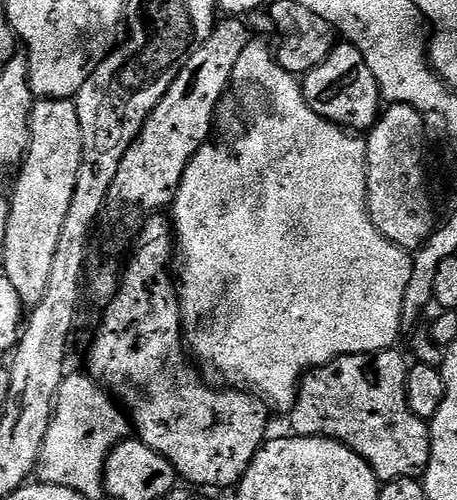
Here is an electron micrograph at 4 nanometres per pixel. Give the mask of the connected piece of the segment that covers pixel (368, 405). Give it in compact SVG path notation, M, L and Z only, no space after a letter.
M392 348L389 350L378 350L376 354L346 354L345 356L341 356L340 358L335 358L329 364L325 364L324 366L319 366L316 370L312 370L303 375L303 380L299 384L299 395L297 396L297 400L295 401L295 406L289 412L289 418L291 418L291 426L296 435L300 438L332 438L334 442L340 442L341 444L345 444L348 446L350 450L353 452L357 452L357 456L361 456L363 459L367 461L369 464L369 468L373 468L373 472L378 476L380 483L391 482L395 480L401 480L402 478L413 478L418 479L425 471L427 471L427 465L429 464L429 460L431 459L431 427L428 425L424 419L421 419L415 415L414 412L409 408L409 400L407 399L407 371L409 369L409 362L406 362L405 359L402 358L401 355L398 354L398 349Z

